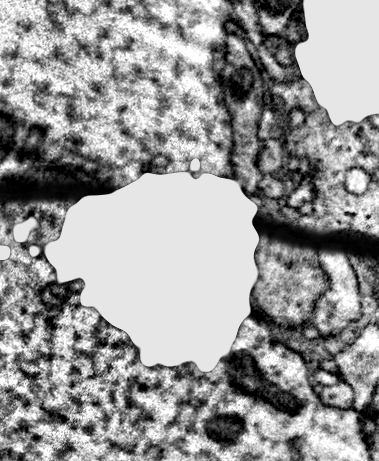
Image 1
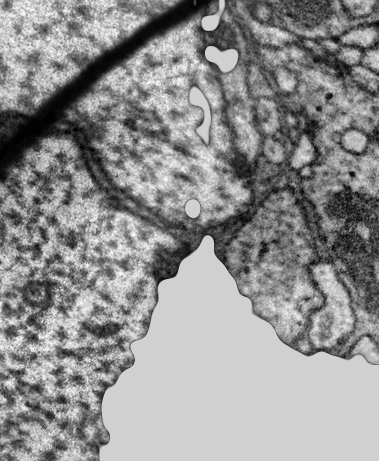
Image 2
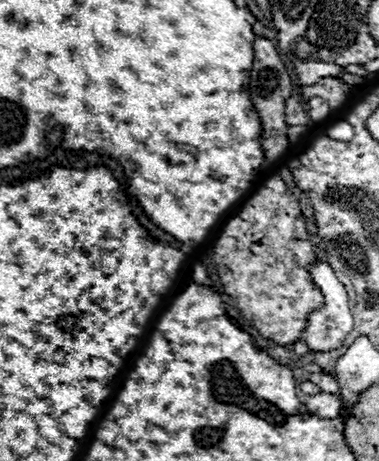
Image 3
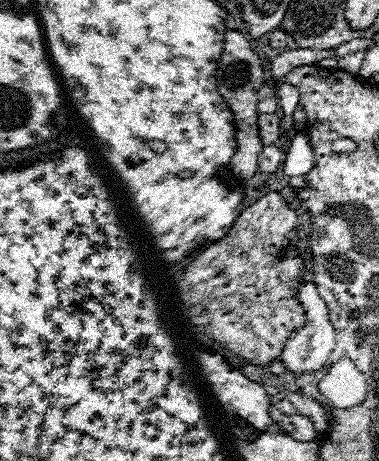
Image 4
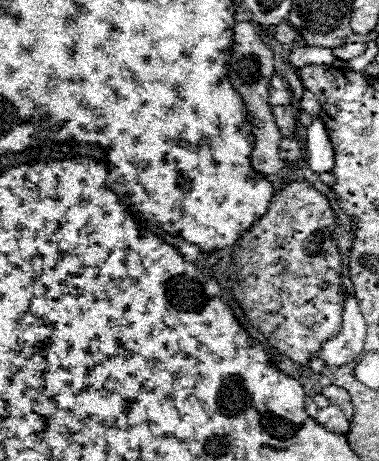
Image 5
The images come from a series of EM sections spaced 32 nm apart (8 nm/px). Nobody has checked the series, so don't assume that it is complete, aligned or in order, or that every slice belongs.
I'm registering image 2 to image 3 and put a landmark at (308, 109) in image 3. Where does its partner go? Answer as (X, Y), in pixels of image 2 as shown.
(273, 78)

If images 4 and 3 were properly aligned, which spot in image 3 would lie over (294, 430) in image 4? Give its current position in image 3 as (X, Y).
(319, 410)

